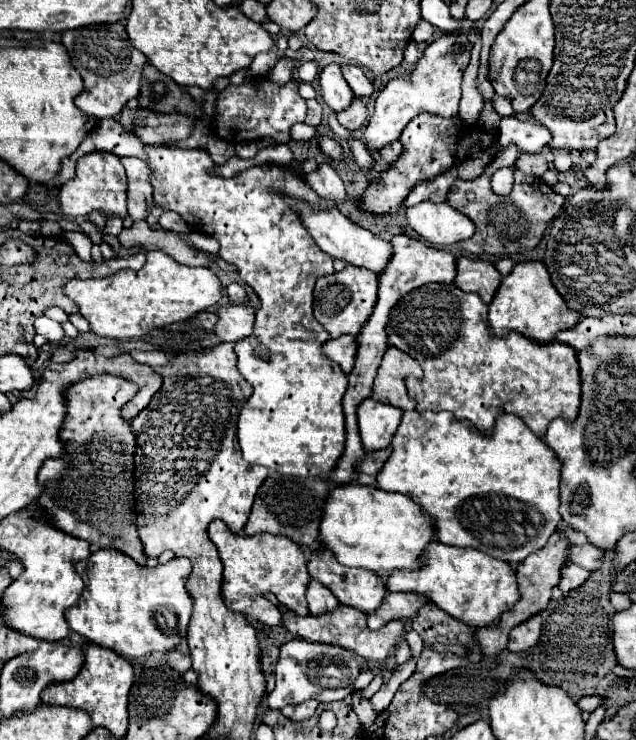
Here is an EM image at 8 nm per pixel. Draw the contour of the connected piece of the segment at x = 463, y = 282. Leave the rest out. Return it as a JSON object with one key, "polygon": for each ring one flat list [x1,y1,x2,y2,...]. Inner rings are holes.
{"polygon":[[457,259,457,277,455,285,463,291,473,291,481,297,481,301,491,303,495,289,501,285,503,275,493,267,493,263,483,259]]}

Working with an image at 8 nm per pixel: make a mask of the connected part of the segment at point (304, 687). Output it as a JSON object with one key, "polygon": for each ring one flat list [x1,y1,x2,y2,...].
{"polygon":[[293,639,281,645,281,655,275,667,275,689,267,697,271,709,283,709,285,705,299,705,315,699,319,703,333,703,353,693,353,683,359,677,359,659,353,651,327,643,309,643]]}

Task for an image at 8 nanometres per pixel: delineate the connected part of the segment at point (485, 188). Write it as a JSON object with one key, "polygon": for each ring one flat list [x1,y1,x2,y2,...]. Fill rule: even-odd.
{"polygon":[[511,145,509,149,503,151,503,155,493,159,493,163,485,169,485,173,479,179,475,179,475,181,457,179,453,183,453,189,449,191,447,203,451,207,455,207,457,211,461,211,463,215,467,215,475,223,475,235,469,241,461,241,463,249,469,249,471,243,477,243,477,245,501,243,505,255,517,255,517,253,535,249,541,243,543,233,549,227,549,223,553,221,553,217,565,205,565,197,555,193,545,181,541,181,537,177,525,177,525,173,521,173,519,169,515,169,513,191,507,197,495,195,493,189,491,189,491,175,501,167,515,167,517,157,519,157,519,151,517,151,515,145]]}

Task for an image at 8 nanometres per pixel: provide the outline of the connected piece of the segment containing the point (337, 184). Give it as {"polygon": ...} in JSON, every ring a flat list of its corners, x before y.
{"polygon":[[329,163,319,165,313,173,305,175,305,179,307,179,309,185,319,193,319,197,331,199,331,201,335,201,337,205,341,205,341,203,345,201,345,185,343,185,343,181,339,179,337,171,335,171]]}

